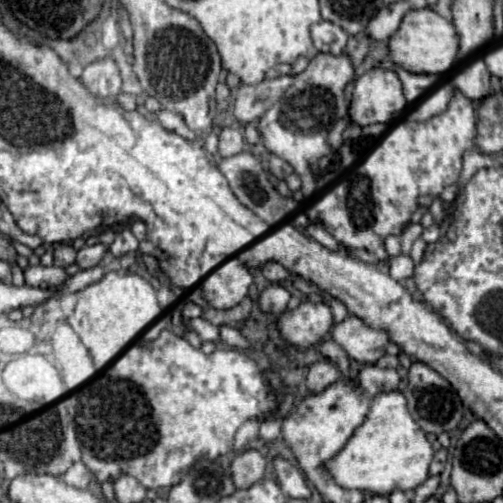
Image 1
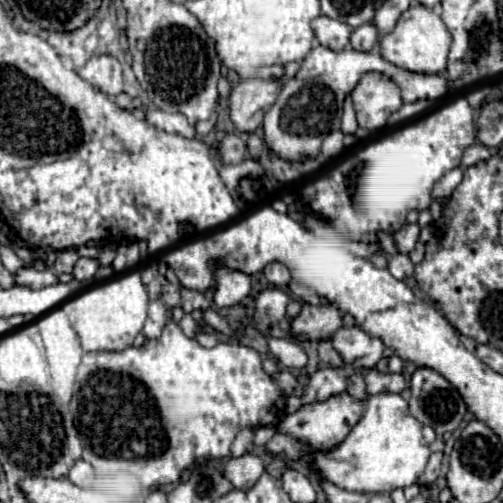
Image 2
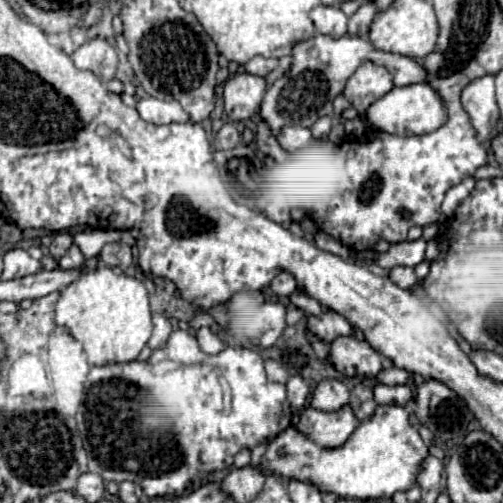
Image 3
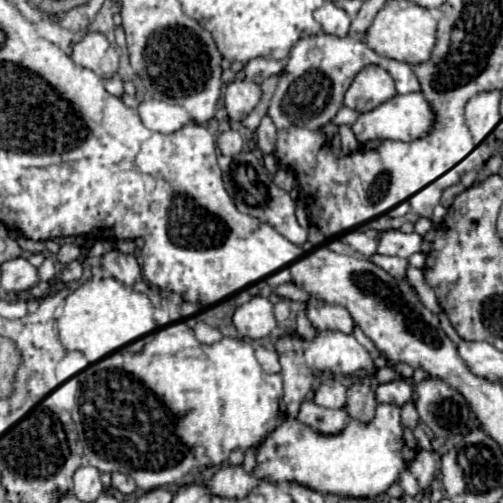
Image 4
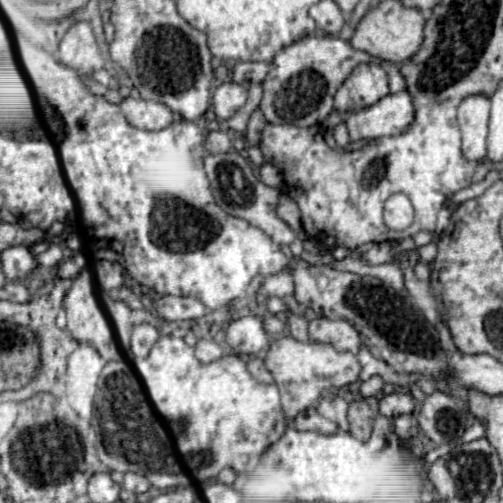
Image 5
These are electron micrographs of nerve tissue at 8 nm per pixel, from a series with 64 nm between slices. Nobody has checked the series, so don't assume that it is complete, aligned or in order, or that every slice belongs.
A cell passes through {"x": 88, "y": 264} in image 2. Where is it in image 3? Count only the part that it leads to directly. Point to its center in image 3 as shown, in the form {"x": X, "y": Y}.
{"x": 74, "y": 259}

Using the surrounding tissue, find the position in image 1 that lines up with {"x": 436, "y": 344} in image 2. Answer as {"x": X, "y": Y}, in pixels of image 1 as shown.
{"x": 434, "y": 343}

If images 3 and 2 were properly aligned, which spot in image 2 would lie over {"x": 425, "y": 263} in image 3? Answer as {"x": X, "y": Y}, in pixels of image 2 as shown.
{"x": 419, "y": 252}

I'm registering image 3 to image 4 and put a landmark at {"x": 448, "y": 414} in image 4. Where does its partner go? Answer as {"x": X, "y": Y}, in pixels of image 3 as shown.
{"x": 451, "y": 418}

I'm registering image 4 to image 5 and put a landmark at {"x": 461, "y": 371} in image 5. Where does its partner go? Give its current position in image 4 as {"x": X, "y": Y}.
{"x": 461, "y": 362}

